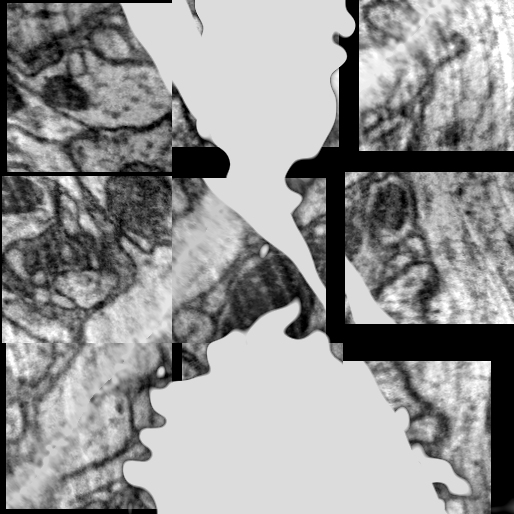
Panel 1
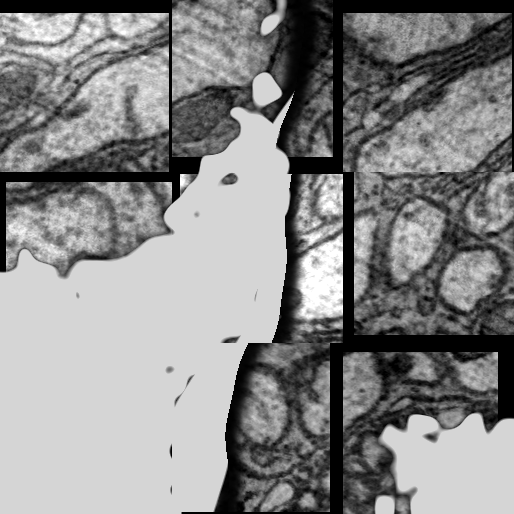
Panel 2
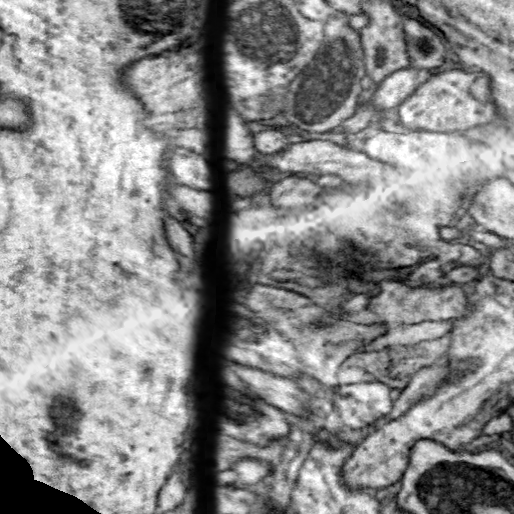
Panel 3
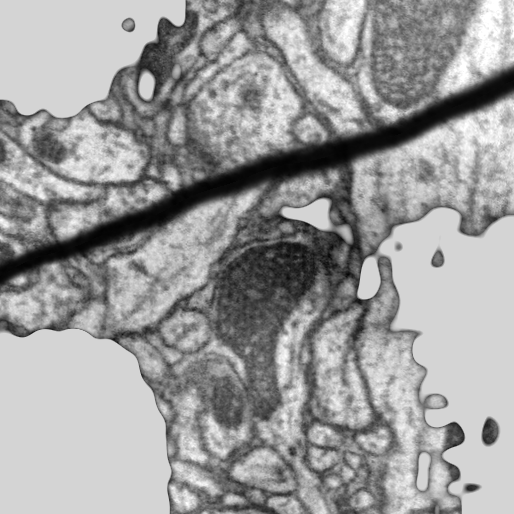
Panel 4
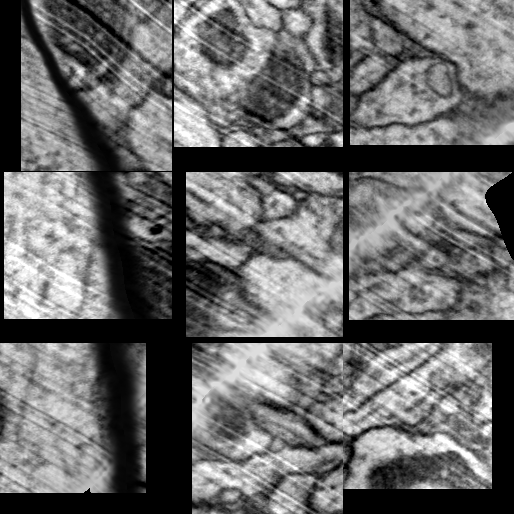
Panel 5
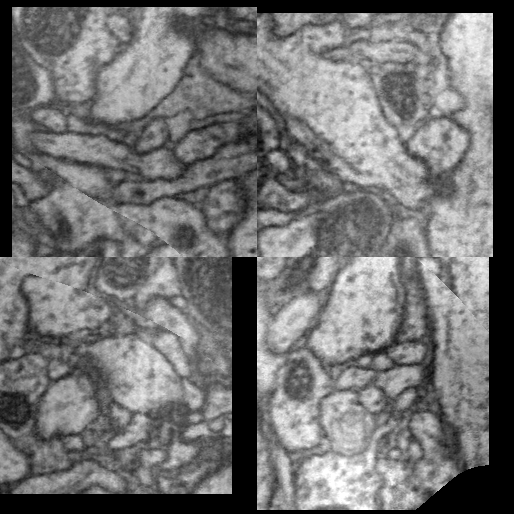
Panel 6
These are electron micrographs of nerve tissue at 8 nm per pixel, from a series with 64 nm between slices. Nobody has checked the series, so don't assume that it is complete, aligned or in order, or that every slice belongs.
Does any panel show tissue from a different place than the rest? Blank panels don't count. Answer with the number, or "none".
2

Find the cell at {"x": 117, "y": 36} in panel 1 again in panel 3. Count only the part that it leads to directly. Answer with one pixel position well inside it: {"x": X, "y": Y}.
{"x": 397, "y": 87}

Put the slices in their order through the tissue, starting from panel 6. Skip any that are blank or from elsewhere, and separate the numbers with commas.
6, 3, 5, 4, 1

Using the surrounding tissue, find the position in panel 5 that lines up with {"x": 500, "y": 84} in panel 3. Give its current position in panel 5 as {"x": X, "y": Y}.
{"x": 467, "y": 72}

